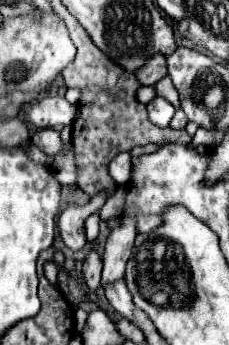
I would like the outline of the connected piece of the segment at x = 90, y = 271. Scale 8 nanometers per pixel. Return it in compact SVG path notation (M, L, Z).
M90 250L90 254L84 260L84 282L90 290L96 290L100 286L100 272L102 272L102 258L96 254L96 250Z

